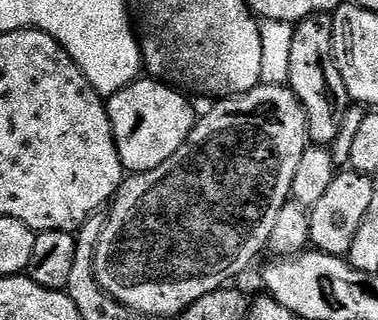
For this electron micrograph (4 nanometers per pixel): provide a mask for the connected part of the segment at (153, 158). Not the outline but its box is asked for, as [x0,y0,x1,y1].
[108,76,195,175]

